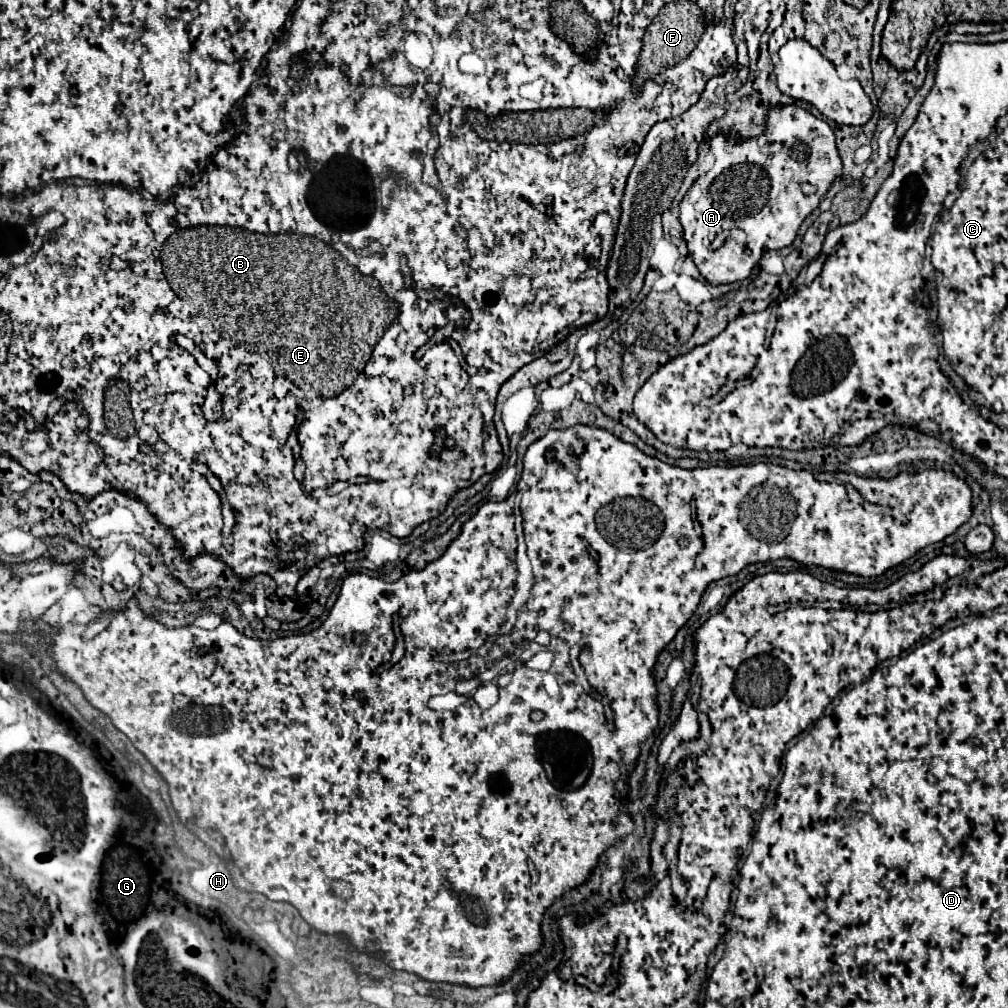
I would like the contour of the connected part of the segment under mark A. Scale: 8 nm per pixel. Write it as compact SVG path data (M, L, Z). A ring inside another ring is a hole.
M790 104L774 106L774 110L766 114L766 130L758 138L734 142L726 138L724 132L718 132L710 140L710 152L716 156L716 162L704 176L696 178L682 198L680 224L700 274L712 286L720 286L748 278L764 252L792 244L804 218L818 208L820 198L828 192L834 178L842 176L842 160L834 142L834 130L828 122ZM802 184L810 184L814 190L804 192Z

